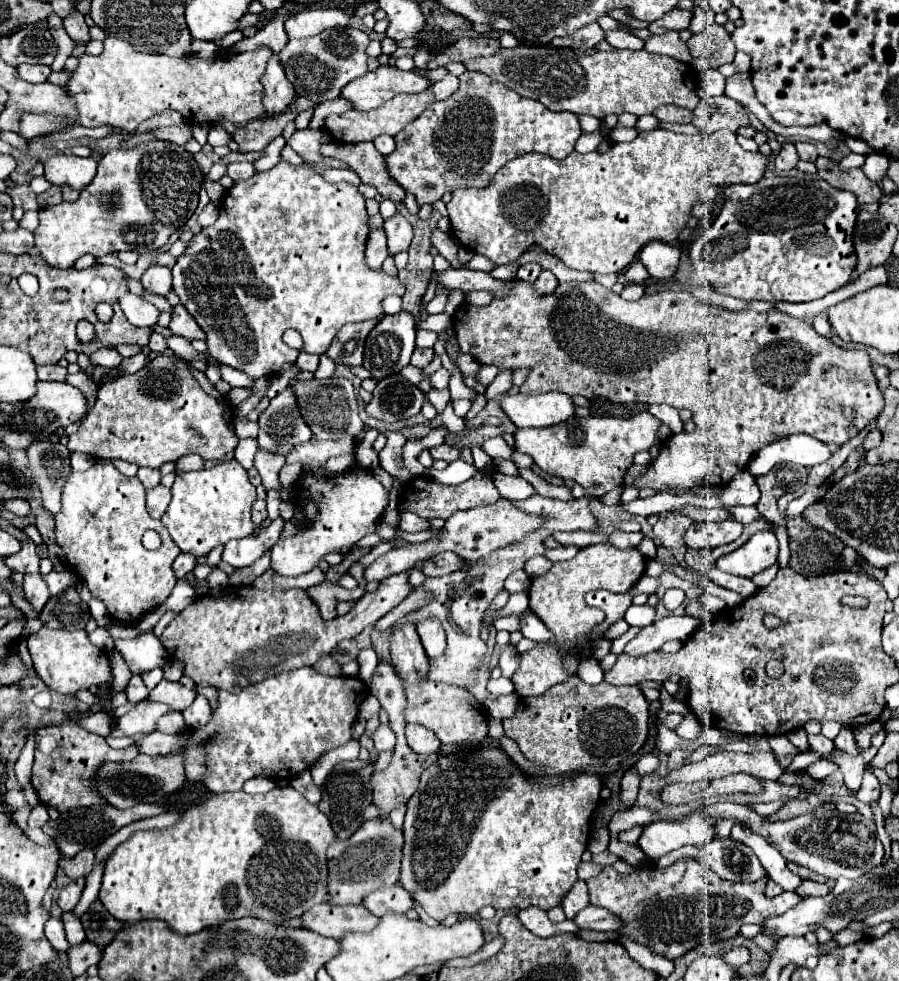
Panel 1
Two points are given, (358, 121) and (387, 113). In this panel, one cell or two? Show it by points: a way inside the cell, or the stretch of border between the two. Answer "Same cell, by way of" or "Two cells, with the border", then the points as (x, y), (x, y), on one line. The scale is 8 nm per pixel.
Same cell, by way of (376, 128)

